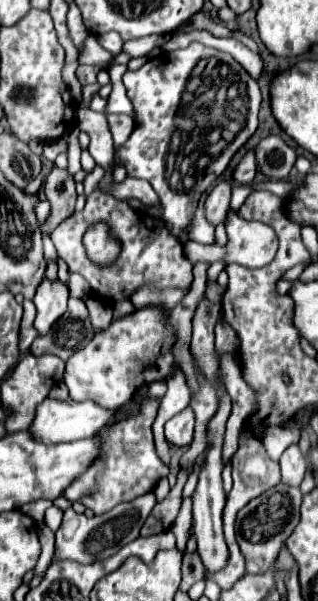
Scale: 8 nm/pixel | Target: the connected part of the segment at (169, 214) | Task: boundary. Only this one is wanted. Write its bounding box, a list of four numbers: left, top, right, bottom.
[114,43,260,243]

